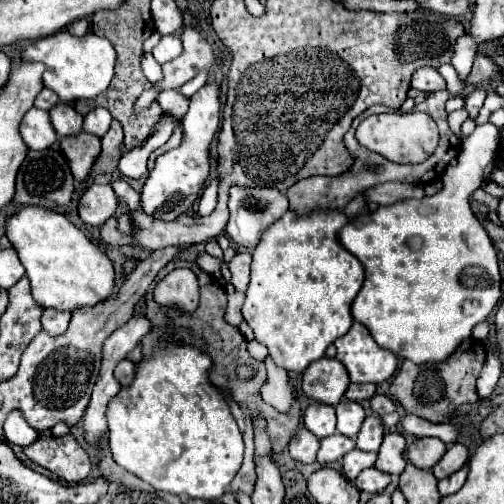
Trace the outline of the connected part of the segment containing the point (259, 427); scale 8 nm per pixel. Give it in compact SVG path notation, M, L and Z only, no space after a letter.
M259 414L259 418L253 422L255 422L255 428L253 428L255 430L255 452L257 454L271 454L271 438L267 434L263 416Z

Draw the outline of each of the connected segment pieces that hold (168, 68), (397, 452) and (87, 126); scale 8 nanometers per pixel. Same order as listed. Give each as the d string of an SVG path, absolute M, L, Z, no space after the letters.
M183 24L181 42L183 42L181 56L163 64L165 76L159 82L155 82L151 90L143 92L137 98L137 102L133 106L135 112L143 112L147 106L151 106L163 90L179 90L199 70L203 70L203 68L209 72L213 70L213 66L215 66L213 48L209 46L209 42L203 38L203 34L199 30L195 30L189 24Z
M387 434L383 438L383 444L379 448L379 456L375 462L375 468L391 474L391 476L399 476L405 468L407 460L405 460L405 438L401 434Z
M95 108L85 116L83 130L89 134L95 134L95 136L103 136L109 130L111 120L113 120L113 116L105 108Z

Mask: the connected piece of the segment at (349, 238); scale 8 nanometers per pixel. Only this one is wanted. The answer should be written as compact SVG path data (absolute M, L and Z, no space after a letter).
M481 124L461 144L457 166L447 166L443 174L443 190L421 200L399 200L389 206L379 206L375 212L351 220L339 230L339 242L365 268L365 282L353 300L351 314L357 322L369 328L373 340L409 358L417 364L429 360L447 360L447 356L471 336L477 322L485 320L501 296L501 274L497 250L491 244L481 222L469 206L469 196L483 184L483 168L499 156L499 128Z

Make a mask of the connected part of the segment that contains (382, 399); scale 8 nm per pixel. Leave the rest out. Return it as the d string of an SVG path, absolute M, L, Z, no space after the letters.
M375 394L375 396L371 398L371 408L373 408L373 412L379 414L379 416L395 412L395 404L393 404L387 396L381 396L381 394Z

